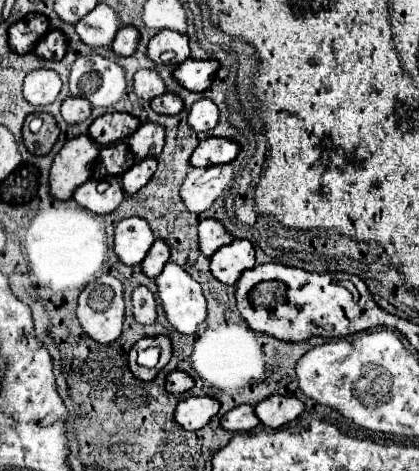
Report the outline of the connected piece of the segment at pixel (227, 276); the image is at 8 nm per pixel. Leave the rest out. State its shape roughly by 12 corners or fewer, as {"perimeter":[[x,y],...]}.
{"perimeter":[[250,240],[222,246],[210,260],[216,280],[236,284],[254,268]]}

